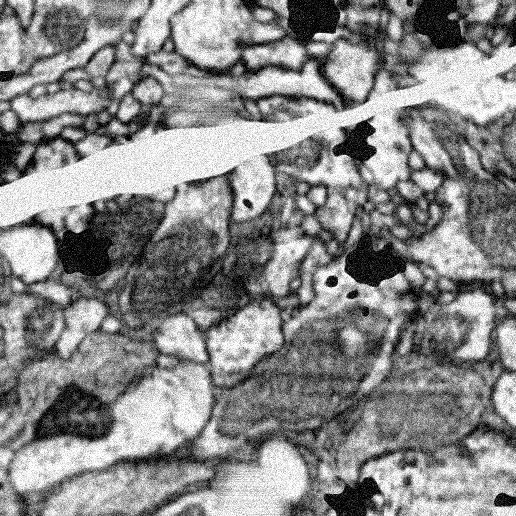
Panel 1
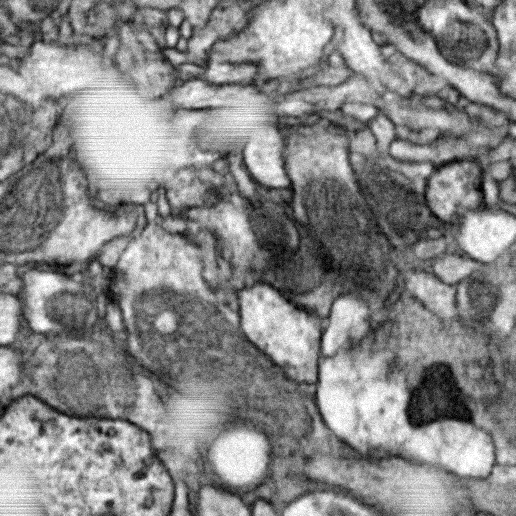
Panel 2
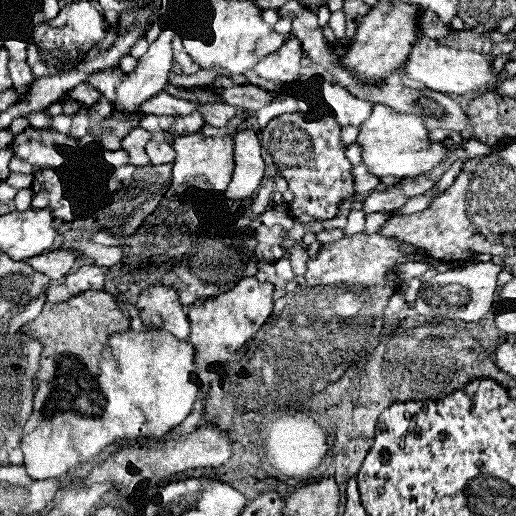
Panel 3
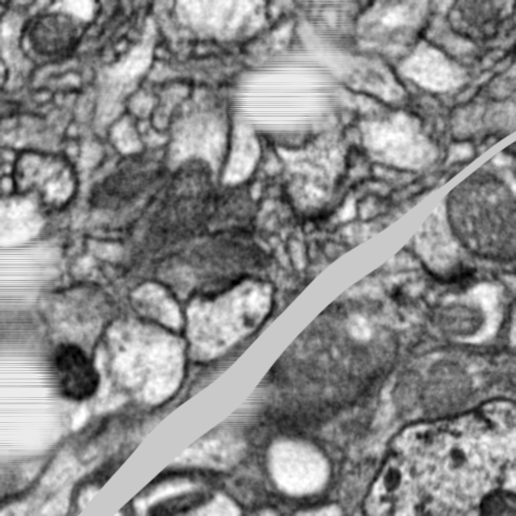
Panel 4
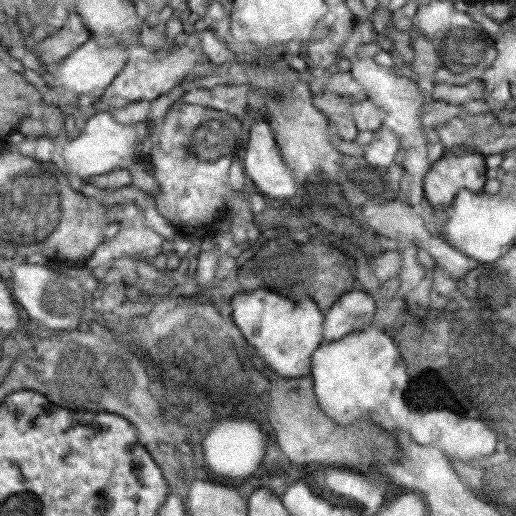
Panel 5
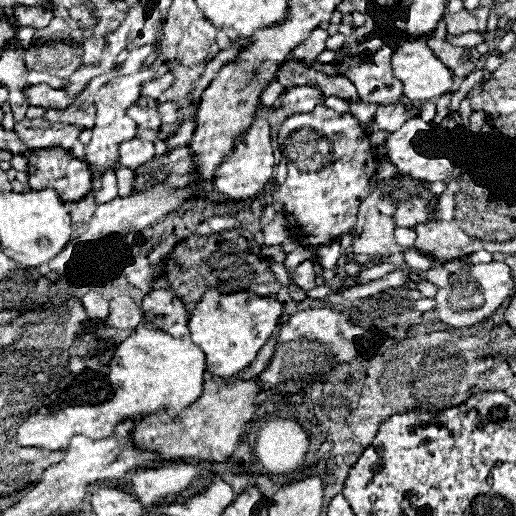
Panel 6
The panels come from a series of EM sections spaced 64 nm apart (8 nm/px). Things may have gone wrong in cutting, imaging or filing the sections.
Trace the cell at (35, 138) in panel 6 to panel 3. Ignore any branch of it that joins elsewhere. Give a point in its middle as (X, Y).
(80, 123)

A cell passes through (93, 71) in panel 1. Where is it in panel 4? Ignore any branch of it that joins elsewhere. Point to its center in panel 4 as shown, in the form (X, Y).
(61, 82)

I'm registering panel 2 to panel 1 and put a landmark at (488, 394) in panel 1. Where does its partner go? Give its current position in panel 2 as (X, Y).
(29, 366)

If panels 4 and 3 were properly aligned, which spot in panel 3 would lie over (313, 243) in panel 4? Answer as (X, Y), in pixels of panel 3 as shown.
(313, 253)

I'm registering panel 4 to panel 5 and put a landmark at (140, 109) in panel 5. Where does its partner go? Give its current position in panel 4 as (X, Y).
(364, 101)

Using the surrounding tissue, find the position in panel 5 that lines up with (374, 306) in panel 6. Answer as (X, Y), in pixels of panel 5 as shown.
(140, 303)

